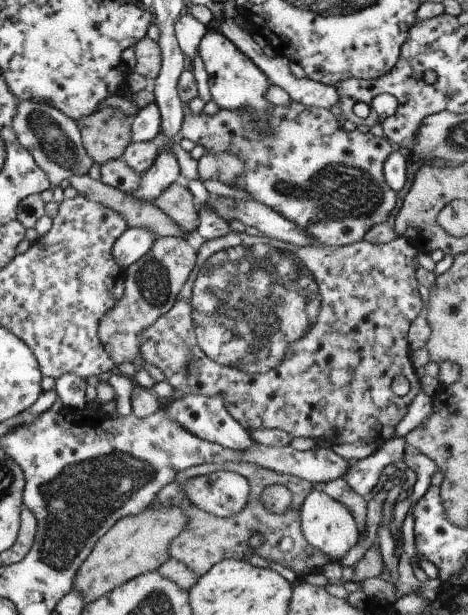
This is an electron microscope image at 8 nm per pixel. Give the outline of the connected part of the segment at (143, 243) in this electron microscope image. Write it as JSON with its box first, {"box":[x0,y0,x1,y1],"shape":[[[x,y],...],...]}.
{"box":[112,228,157,272],"shape":[[[128,228],[127,232],[116,241],[115,248],[112,249],[116,261],[120,263],[124,272],[143,254],[149,252],[149,248],[153,246],[157,237],[155,232],[151,232],[147,228]]]}

